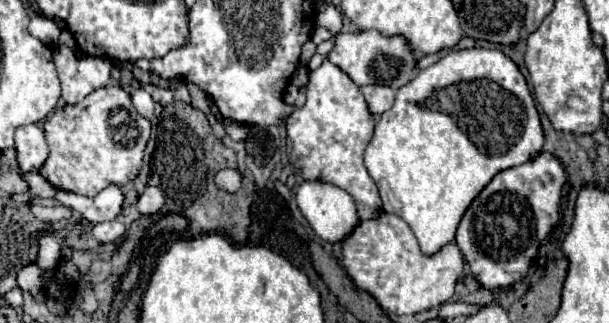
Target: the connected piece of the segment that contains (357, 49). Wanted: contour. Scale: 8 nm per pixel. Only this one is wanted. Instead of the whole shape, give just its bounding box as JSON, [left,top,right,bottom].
[328,30,416,88]

